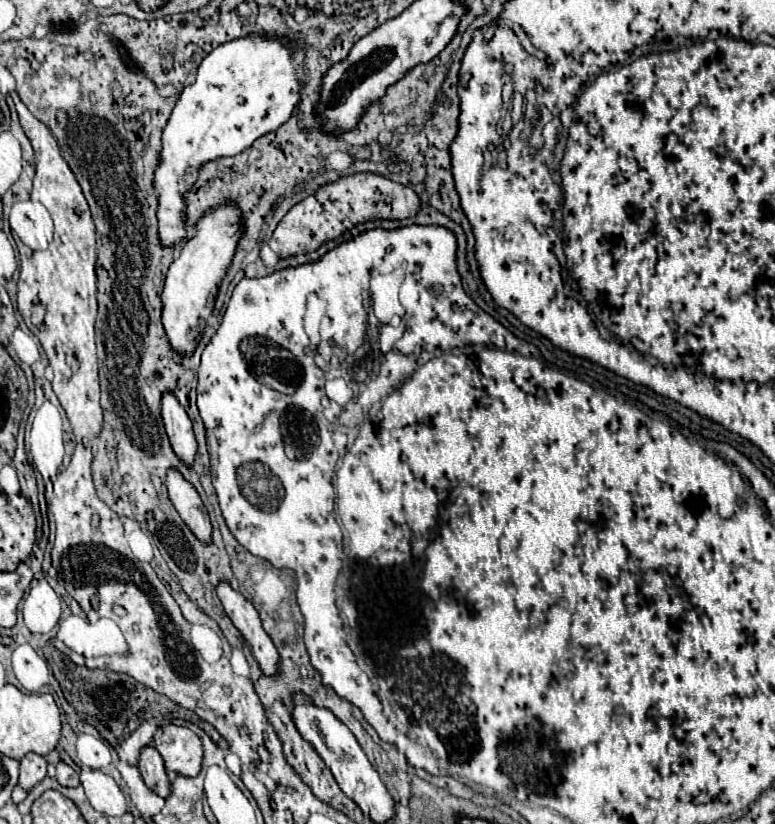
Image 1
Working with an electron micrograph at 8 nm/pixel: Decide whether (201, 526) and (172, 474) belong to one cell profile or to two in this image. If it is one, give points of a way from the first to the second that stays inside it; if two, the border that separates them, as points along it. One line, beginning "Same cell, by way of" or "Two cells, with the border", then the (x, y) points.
Same cell, by way of (184, 503)

